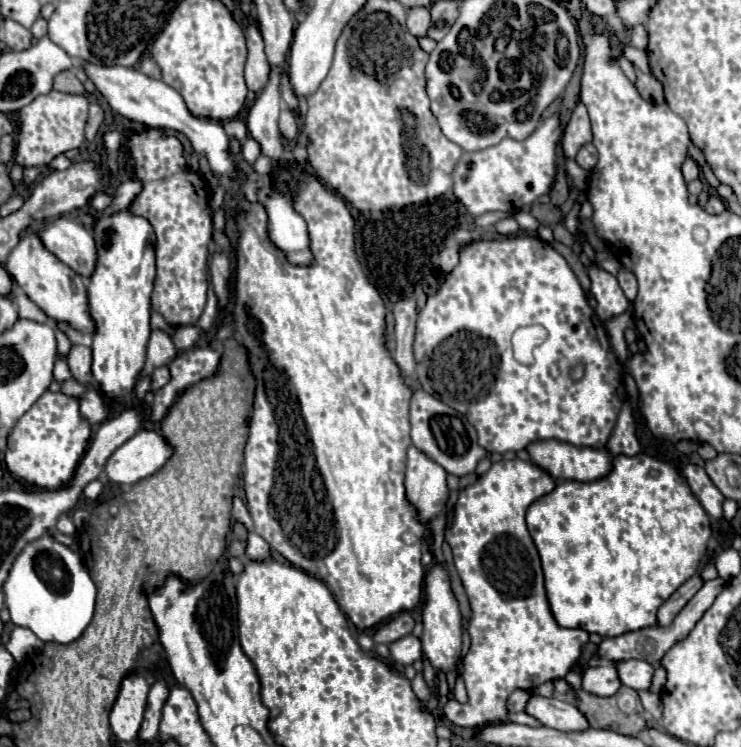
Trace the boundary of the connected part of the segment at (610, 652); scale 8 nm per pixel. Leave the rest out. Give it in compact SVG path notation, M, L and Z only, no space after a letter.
M716 577L712 581L706 581L698 593L684 605L684 609L676 615L674 623L670 627L646 627L646 629L640 629L640 631L630 631L630 633L624 633L624 635L618 635L618 637L610 637L610 639L602 639L600 643L600 649L598 649L598 655L600 657L606 657L610 661L620 661L620 659L642 659L642 661L648 661L648 663L656 663L664 657L664 653L672 647L672 643L684 639L684 635L688 635L688 631L694 627L696 619L700 619L700 615L704 615L704 611L714 603L716 595L722 591L724 587L724 579Z

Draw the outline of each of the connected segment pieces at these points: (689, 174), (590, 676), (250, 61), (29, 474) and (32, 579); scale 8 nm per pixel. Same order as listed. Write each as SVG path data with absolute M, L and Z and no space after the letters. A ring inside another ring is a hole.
M686 157L684 165L682 165L682 175L684 175L684 181L686 181L686 183L690 183L690 181L694 181L694 179L700 177L700 169L698 169L698 165L694 163L692 157Z
M612 665L588 667L582 673L582 689L598 697L612 697L620 689L620 679Z
M248 25L246 29L246 85L250 91L260 93L270 77L270 63L264 53L264 41L260 31L254 25Z
M46 391L12 429L12 445L6 451L6 467L10 473L36 483L38 487L60 489L67 485L76 471L80 457L90 439L90 425L80 417L78 401L64 393Z
M44 535L24 547L4 583L6 605L14 625L30 629L42 641L72 643L88 627L94 615L96 585L92 583L78 553Z

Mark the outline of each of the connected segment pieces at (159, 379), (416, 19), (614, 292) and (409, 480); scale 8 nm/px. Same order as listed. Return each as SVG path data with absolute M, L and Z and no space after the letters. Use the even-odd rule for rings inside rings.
M166 366L155 369L152 373L150 390L155 393L170 380L170 372Z
M408 7L406 9L406 25L414 37L424 37L430 23L428 7Z
M592 265L588 267L588 277L592 281L592 295L596 297L596 313L602 321L608 321L620 313L624 313L630 305L626 295L622 293L618 281L608 271Z
M414 445L408 449L406 465L406 499L414 507L416 517L422 525L430 525L436 515L444 509L448 487L446 471L428 459Z

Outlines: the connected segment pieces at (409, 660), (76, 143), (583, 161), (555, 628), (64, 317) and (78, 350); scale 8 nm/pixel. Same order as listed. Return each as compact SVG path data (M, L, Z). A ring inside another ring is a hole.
M406 635L406 637L390 643L388 647L390 647L390 655L396 663L412 665L416 659L420 659L420 639L414 635Z
M60 91L40 95L36 101L22 107L18 113L20 129L16 133L14 161L22 167L44 167L54 157L70 149L78 149L84 141L86 119L88 119L88 99L84 95L68 95Z
M592 143L582 145L582 149L580 149L578 155L576 155L576 163L578 163L582 169L586 169L586 171L594 169L594 165L598 163L598 151L596 151L596 147L594 147Z
M522 459L496 461L474 485L458 493L452 521L446 529L446 541L452 547L454 567L462 579L464 591L470 601L472 619L468 623L470 649L462 659L462 677L468 691L468 703L446 703L444 715L450 723L466 729L478 729L486 723L506 721L506 699L514 689L534 689L546 681L562 679L580 657L582 645L588 641L588 631L560 627L550 611L544 575L538 551L526 529L526 509L540 495L554 487L554 479L538 465Z
M28 233L24 235L18 245L10 251L6 263L4 263L6 271L12 275L14 283L52 319L52 321L66 321L72 327L76 327L78 331L84 333L92 333L94 331L94 323L92 317L88 315L88 295L86 295L86 287L82 283L82 277L76 275L68 265L60 263L60 259L56 259L56 255L52 255L42 239L38 237L38 233Z
M74 345L66 357L68 367L72 377L82 383L82 385L90 385L92 383L92 373L90 373L90 365L92 365L92 351L90 347L84 345Z

